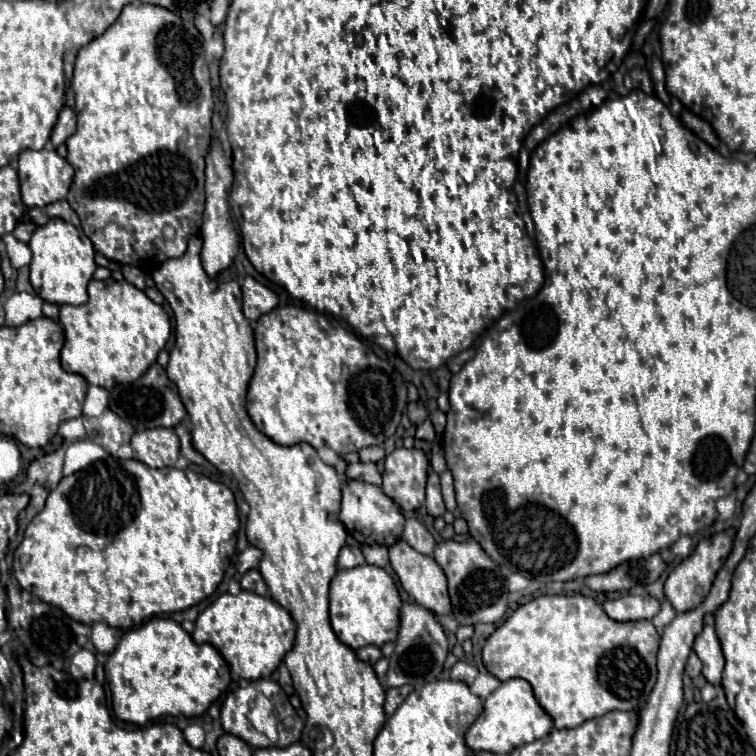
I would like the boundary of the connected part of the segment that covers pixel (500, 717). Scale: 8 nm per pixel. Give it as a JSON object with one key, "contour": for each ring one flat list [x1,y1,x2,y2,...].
{"contour":[[513,678,501,682,501,686,493,694,489,694,489,698,483,702,483,714,467,730,465,742,475,752,487,750,493,754,509,754,513,748,539,740,541,736,547,736,551,730,553,730,553,720,535,700,531,684,527,680]]}

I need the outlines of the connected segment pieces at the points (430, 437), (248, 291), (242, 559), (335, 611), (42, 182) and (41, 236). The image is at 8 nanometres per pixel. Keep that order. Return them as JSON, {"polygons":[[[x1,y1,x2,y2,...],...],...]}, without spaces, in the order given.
{"polygons":[[[429,419,417,427,415,437,428,442,433,442,435,440,436,433]],[[245,276,241,292,243,292,243,314,251,322,255,322,259,316,271,312,277,306,277,294,267,286,259,284,257,280,253,280,251,276]],[[249,546,245,552,241,552,241,554,239,554,237,570,239,570,241,574,245,574,247,570,251,570,251,568,257,568,257,566,259,566,259,562,261,562,261,556,263,556,263,552,261,552,259,548,255,548,255,546]],[[363,564,351,570,337,570,331,582,331,626,337,638,349,648,357,650,369,644,383,646,397,638,397,624,401,618,401,596,393,578,379,566]],[[53,148,23,150,19,154,21,196,27,208,45,208,57,200,65,200,73,182,71,164]],[[49,220,45,226,39,226,29,240,29,248,33,252,31,260,31,286,35,292,51,304,85,304,87,302,87,284,93,278,97,268,93,256,93,244,83,234,83,230,67,224,65,220]]]}

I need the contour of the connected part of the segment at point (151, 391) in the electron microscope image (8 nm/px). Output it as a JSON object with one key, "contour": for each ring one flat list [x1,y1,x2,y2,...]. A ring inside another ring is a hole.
{"contour":[[153,364,139,380,125,386,115,386,113,390,109,390,109,408,123,420,131,422,137,430,157,428,157,426,175,428,187,416,187,410,179,398,177,386,167,378,165,370,159,364]]}

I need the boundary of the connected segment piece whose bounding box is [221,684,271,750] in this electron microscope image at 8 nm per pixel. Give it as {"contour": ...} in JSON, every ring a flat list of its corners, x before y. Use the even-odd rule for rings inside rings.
{"contour":[[251,684,247,688,239,688,235,692,231,692,223,706,221,706,221,724,225,728,225,732,229,734,235,734,239,736,241,740,245,740,251,748,267,748,271,746,269,738,261,732,257,732,251,722,247,720,247,712,249,712,249,706,255,702,249,692,257,692,257,686],[251,688,251,690,249,690]]}

